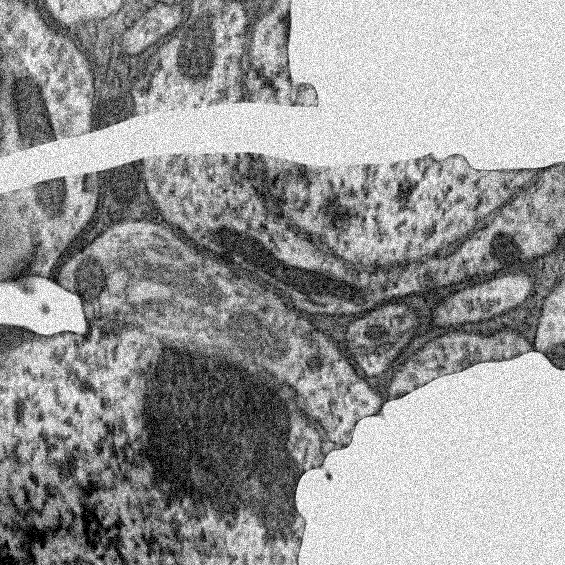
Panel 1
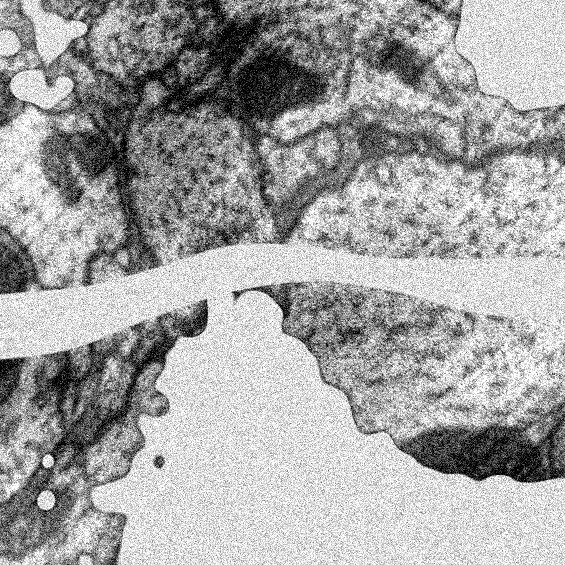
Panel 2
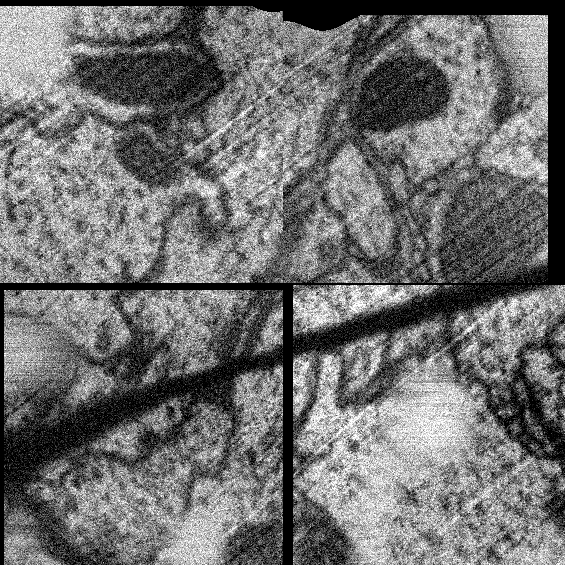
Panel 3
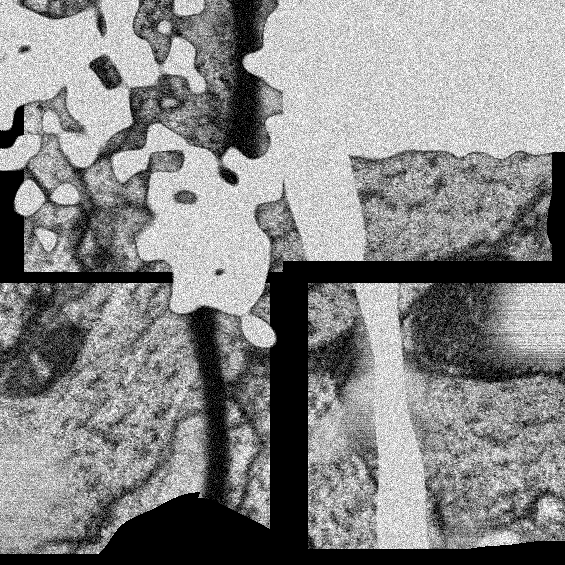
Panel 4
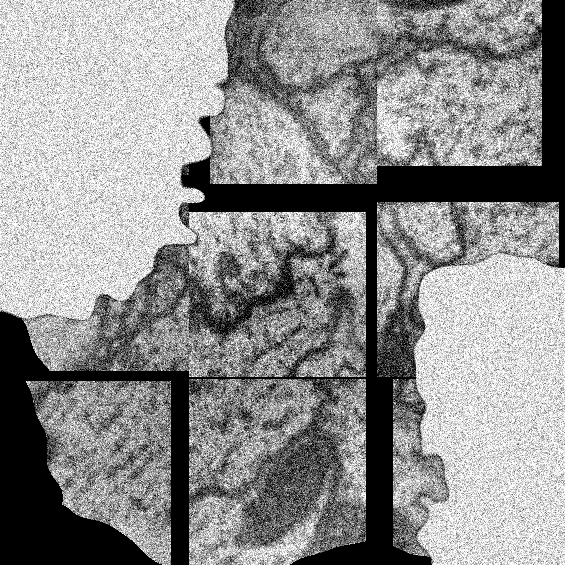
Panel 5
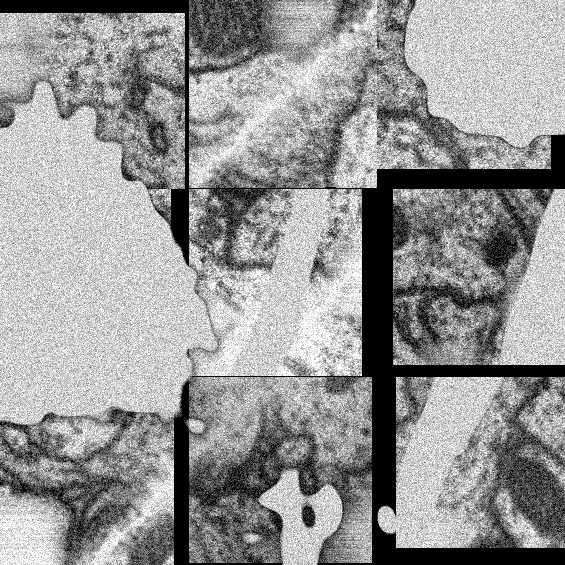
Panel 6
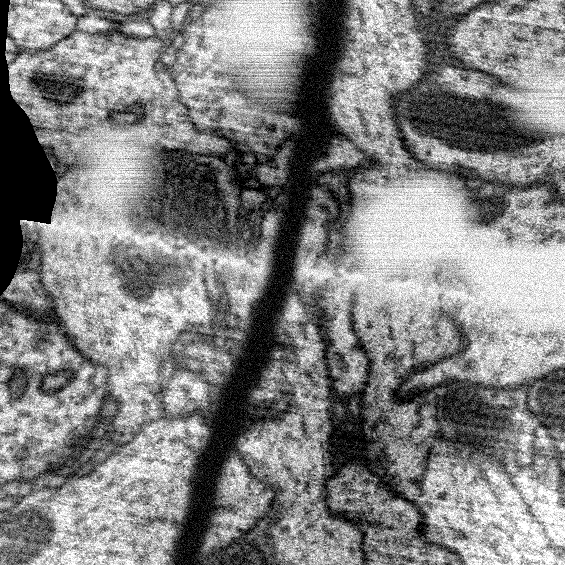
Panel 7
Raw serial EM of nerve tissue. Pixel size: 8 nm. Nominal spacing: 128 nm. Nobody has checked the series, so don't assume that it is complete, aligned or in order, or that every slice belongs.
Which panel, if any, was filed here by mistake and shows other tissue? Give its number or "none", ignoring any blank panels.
1

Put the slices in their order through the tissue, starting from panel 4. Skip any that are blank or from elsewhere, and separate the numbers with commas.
4, 2, 6, 5, 7, 3

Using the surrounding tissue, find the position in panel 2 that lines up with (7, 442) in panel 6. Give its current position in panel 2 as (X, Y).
(203, 78)

